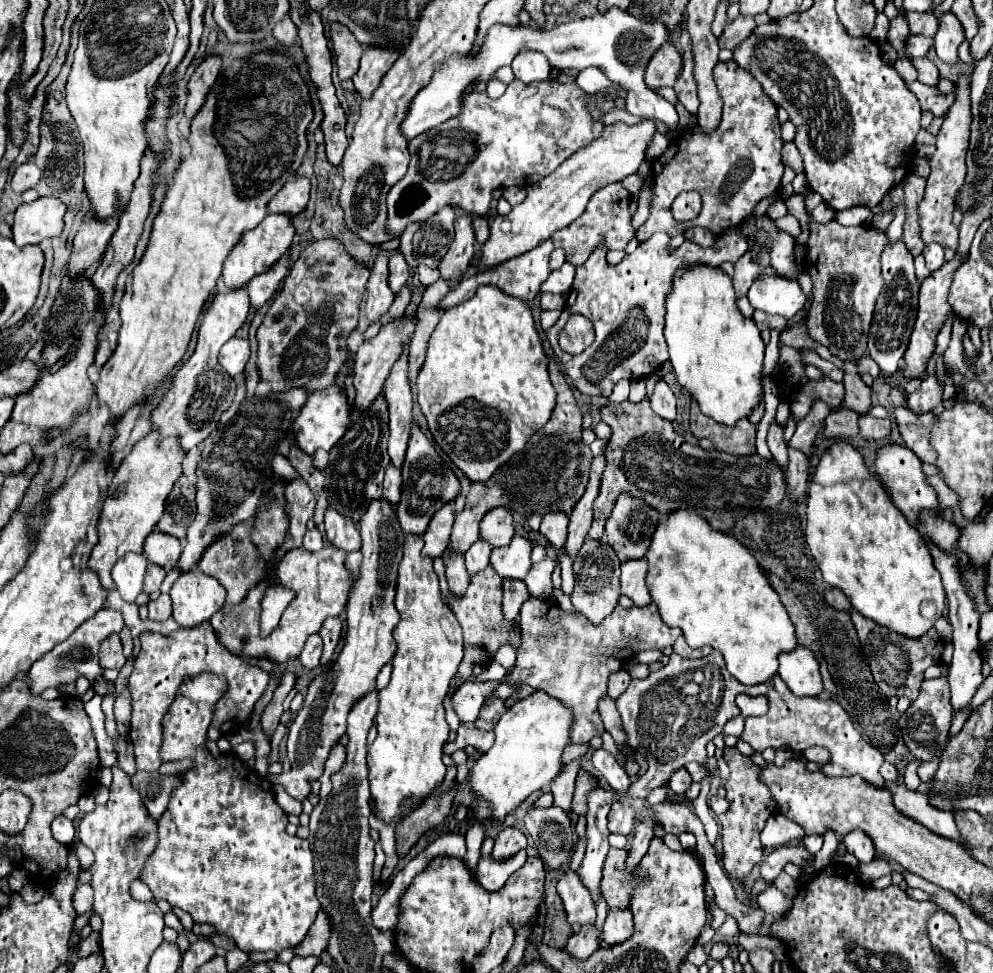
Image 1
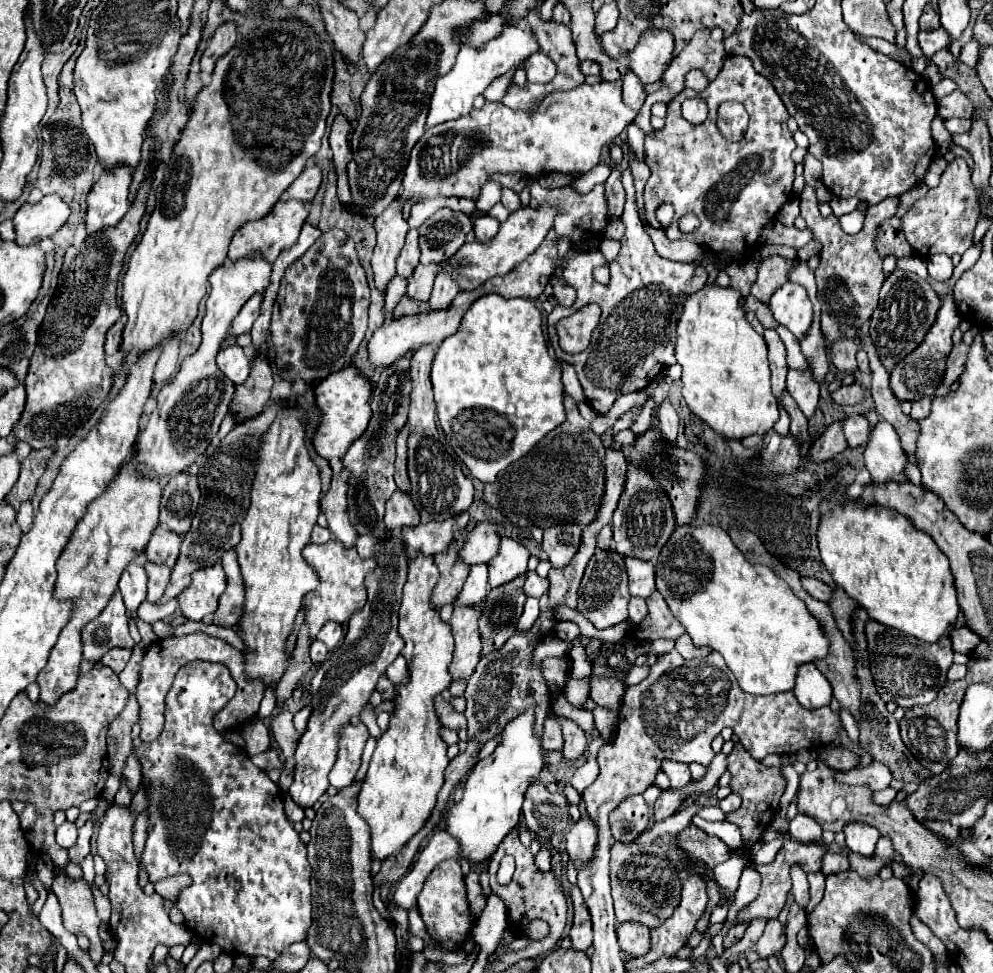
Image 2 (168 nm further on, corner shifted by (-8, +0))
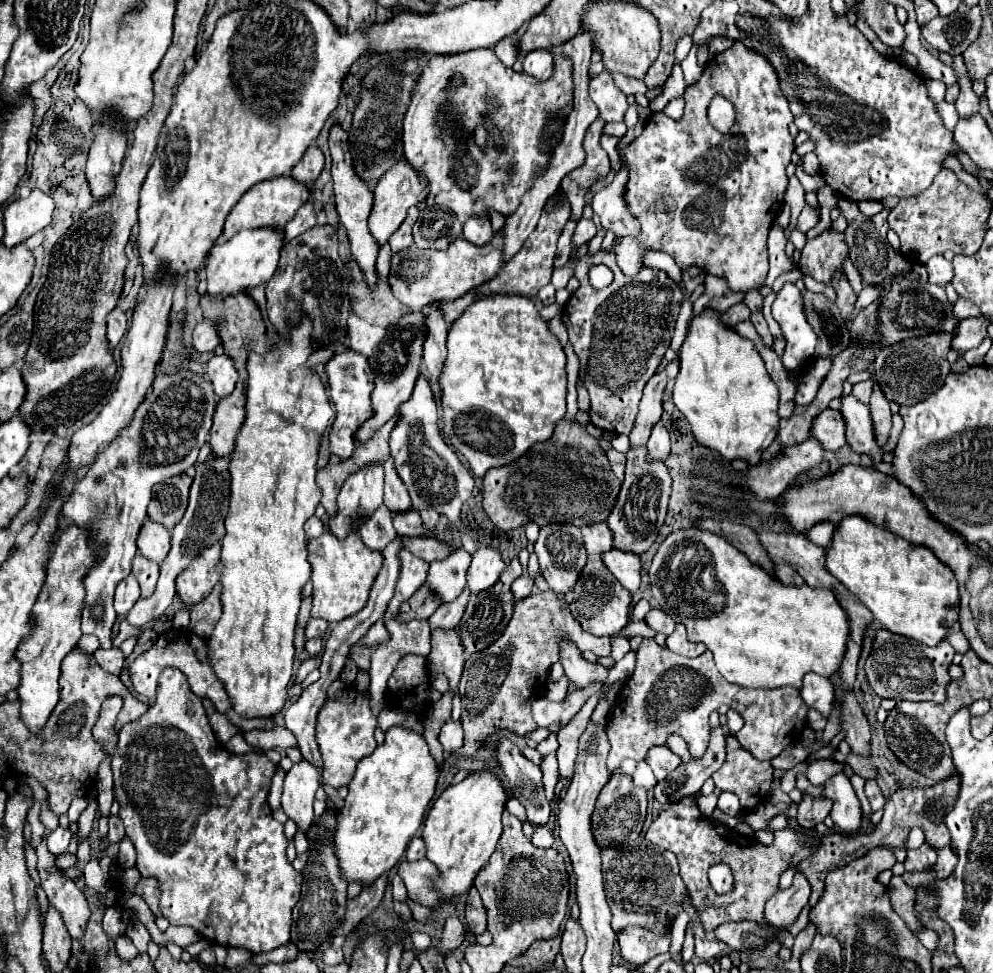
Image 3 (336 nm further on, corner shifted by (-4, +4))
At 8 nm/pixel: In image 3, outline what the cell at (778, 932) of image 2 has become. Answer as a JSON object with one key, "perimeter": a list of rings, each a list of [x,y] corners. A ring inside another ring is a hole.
{"perimeter":[[[796,871],[792,885],[788,889],[776,891],[768,899],[766,911],[764,911],[766,921],[776,927],[792,925],[792,921],[798,917],[800,909],[808,903],[808,897],[810,897],[810,885],[808,885],[806,877],[800,871]]]}

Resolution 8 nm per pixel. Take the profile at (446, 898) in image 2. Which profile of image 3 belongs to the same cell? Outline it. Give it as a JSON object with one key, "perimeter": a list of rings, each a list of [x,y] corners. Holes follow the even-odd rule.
{"perimeter":[[[404,859],[404,861],[400,861],[398,875],[402,877],[410,899],[414,899],[426,907],[434,907],[432,897],[436,897],[436,893],[432,893],[428,889],[428,881],[432,881],[432,877],[436,877],[436,869],[428,859],[418,859],[418,861]]]}

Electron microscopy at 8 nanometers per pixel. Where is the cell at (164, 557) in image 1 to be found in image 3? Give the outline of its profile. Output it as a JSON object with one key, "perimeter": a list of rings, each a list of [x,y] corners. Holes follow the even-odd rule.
{"perimeter":[[[146,521],[138,535],[138,551],[150,559],[160,563],[170,549],[170,531],[154,521]]]}

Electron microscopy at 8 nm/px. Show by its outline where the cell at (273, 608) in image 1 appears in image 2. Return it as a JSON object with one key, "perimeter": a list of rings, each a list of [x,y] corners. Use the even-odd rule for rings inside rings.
{"perimeter":[[[300,407],[284,409],[284,413],[280,413],[280,417],[276,417],[276,421],[272,423],[272,429],[268,429],[268,433],[262,437],[256,479],[250,495],[250,509],[246,511],[246,517],[242,521],[242,541],[236,545],[238,563],[246,583],[246,603],[240,621],[244,631],[242,641],[250,649],[246,653],[246,671],[252,679],[262,679],[266,687],[280,681],[282,671],[286,669],[290,659],[284,645],[294,629],[294,619],[300,611],[302,597],[318,587],[316,573],[302,559],[302,549],[310,543],[310,533],[320,513],[320,475],[304,445],[304,421],[306,415]]]}

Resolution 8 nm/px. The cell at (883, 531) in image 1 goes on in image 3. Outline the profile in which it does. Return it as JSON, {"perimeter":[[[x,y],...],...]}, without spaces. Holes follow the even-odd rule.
{"perimeter":[[[844,517],[828,549],[826,567],[892,633],[938,645],[958,621],[960,595],[952,569],[940,563],[928,547],[896,537],[864,517]]]}

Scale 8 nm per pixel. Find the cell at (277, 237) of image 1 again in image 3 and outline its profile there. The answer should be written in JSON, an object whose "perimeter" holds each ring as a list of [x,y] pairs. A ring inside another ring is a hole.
{"perimeter":[[[274,177],[268,181],[260,181],[260,185],[254,185],[252,189],[248,189],[248,193],[244,193],[244,197],[236,203],[236,207],[226,219],[222,235],[230,239],[234,233],[242,229],[256,229],[262,225],[284,227],[294,217],[294,213],[308,201],[308,197],[310,197],[308,185],[298,183],[292,177]]]}

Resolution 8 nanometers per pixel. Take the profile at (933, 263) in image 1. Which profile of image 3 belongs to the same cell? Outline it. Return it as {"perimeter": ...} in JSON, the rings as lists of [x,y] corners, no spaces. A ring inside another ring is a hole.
{"perimeter":[[[936,255],[932,257],[928,263],[926,263],[926,269],[928,269],[928,281],[930,283],[936,283],[936,285],[948,285],[954,277],[954,267],[950,261],[946,261],[942,255]]]}

